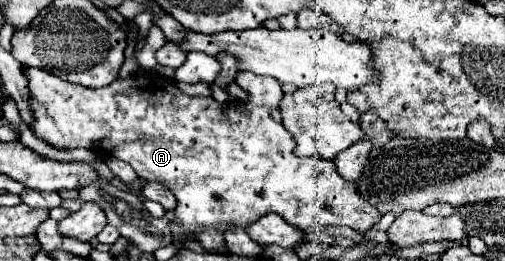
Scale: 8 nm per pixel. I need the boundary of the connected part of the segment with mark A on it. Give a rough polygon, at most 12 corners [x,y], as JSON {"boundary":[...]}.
{"boundary":[[28,68],[32,130],[176,196],[174,244],[270,212],[364,234],[380,212],[294,154],[278,80],[248,102],[140,72]]}

